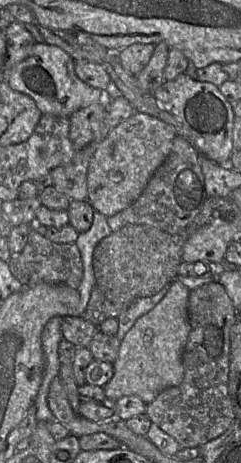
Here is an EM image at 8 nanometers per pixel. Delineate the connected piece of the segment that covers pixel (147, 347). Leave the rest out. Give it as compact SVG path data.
M172 281L166 295L148 313L136 320L121 340L116 361L112 364L114 375L103 386L108 402L124 396L138 396L151 403L163 390L181 384L184 378L182 355L190 333L188 303L190 289Z

